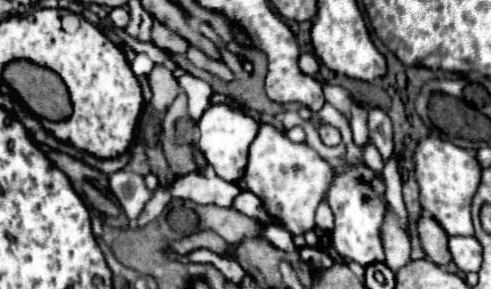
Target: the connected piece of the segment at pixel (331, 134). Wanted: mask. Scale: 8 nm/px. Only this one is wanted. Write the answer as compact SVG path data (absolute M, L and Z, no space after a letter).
M318 124L316 130L318 130L318 134L320 134L320 140L322 140L326 146L336 146L336 144L340 144L340 132L338 132L338 128L334 128L334 126L330 126L330 124Z

